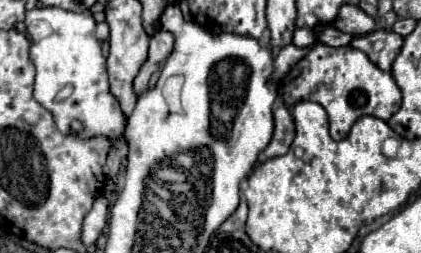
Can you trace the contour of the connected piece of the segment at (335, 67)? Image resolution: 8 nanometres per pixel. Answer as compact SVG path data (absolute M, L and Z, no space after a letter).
M315 41L307 55L289 71L285 79L281 79L277 95L289 109L299 101L315 101L323 105L329 115L331 137L337 141L347 137L351 125L361 115L389 121L401 103L401 91L393 75L375 67L363 51L353 47L335 49L321 41Z

